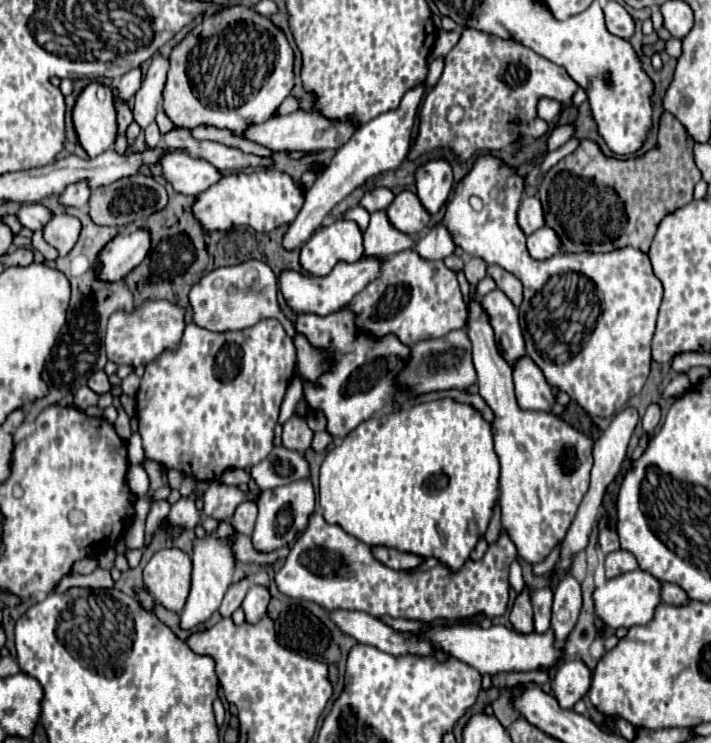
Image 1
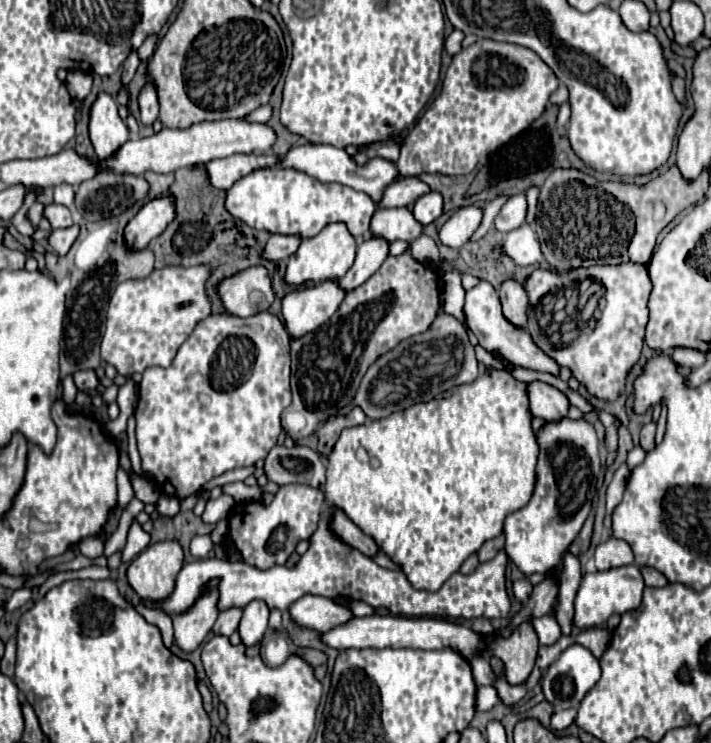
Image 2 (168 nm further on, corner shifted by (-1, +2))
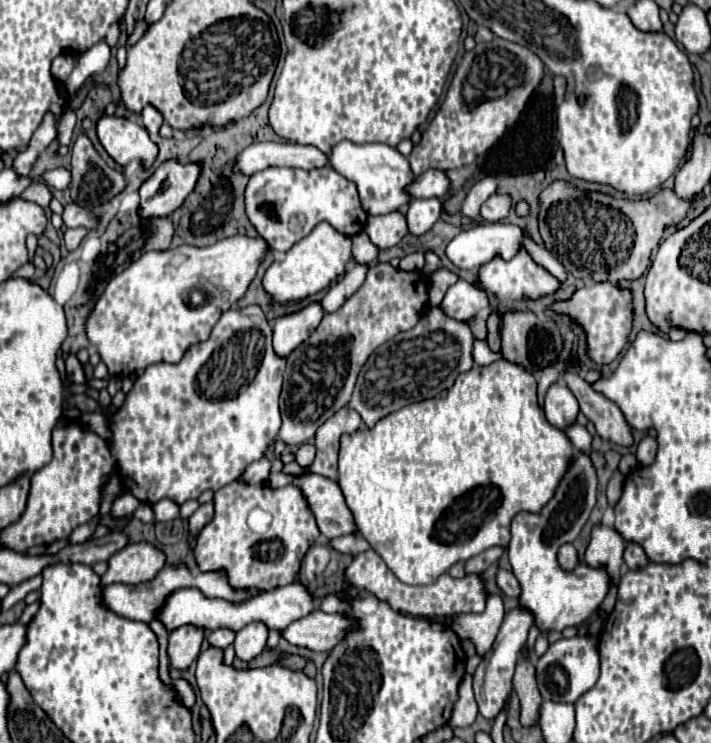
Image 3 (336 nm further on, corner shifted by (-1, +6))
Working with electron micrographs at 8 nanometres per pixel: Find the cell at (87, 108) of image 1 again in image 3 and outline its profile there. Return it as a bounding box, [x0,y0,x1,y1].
[96,113,158,165]

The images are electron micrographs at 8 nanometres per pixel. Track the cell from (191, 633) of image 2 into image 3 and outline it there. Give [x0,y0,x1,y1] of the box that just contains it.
[168,625,204,669]

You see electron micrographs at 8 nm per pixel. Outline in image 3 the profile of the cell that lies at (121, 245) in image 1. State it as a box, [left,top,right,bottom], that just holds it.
[140,161,200,217]

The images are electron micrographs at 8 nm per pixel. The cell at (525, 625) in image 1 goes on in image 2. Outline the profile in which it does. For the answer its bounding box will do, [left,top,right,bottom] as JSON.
[480,623,538,685]

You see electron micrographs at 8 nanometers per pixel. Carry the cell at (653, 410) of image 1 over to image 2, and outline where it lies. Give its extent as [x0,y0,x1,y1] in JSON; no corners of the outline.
[640,423,656,451]

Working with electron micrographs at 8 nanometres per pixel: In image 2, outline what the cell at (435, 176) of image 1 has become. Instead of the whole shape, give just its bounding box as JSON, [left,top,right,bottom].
[412,193,442,225]

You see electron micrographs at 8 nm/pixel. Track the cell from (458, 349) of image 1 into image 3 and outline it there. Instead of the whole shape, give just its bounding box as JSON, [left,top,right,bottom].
[348,305,474,427]

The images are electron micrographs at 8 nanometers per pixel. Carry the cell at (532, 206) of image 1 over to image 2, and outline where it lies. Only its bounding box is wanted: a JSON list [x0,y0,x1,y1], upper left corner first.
[494,195,526,233]

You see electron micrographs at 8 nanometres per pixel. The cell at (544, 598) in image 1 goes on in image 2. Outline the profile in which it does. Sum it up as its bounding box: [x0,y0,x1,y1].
[512,579,532,603]

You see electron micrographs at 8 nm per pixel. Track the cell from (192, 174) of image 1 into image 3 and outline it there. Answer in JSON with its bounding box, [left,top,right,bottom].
[232,143,328,177]

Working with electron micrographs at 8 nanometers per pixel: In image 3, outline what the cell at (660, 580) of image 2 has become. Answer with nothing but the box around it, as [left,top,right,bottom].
[624,543,650,571]

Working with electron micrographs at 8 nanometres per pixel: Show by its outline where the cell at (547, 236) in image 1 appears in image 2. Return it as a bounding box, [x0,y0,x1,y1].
[500,225,544,267]

